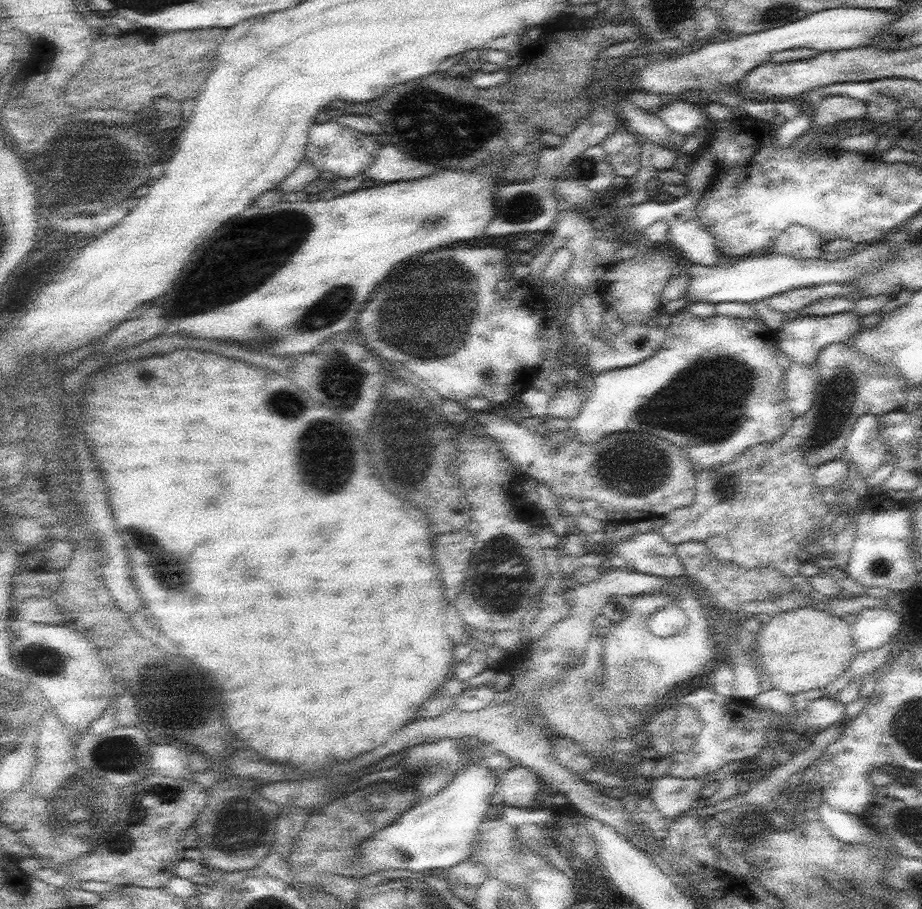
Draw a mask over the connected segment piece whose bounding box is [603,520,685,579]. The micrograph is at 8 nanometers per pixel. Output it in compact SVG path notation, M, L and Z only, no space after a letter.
M607 521L603 533L605 540L614 545L614 555L619 555L629 567L640 574L650 574L673 579L685 574L677 546L669 543L659 530L637 533L623 539L611 537L618 523Z

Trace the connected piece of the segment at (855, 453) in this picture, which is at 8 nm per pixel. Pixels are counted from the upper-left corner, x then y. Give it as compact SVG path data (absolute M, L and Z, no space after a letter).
M863 414L860 416L850 436L847 438L844 458L847 461L852 461L862 475L862 478L866 479L872 472L877 470L881 464L886 463L884 457L887 451L888 447L886 441L883 439L879 429L879 416L875 414Z

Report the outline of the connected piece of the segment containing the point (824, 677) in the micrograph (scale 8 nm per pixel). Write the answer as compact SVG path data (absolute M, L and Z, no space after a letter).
M810 606L797 608L766 618L756 638L755 654L761 667L761 673L770 679L774 689L780 688L790 696L798 692L826 689L851 666L857 655L852 625L844 617L832 615L830 611L821 611Z

